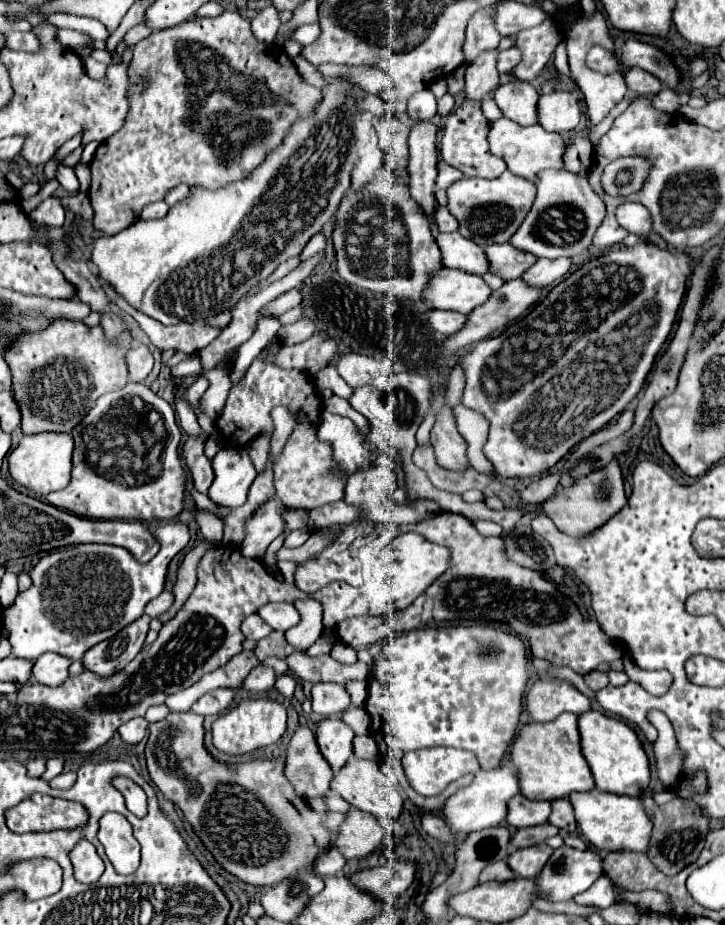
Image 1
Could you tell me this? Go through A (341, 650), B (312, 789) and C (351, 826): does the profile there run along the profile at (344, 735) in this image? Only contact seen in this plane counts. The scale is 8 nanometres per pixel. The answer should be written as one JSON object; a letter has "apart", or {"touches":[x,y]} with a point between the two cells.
{"A":"apart","B":{"touches":[322,753]},"C":"apart"}

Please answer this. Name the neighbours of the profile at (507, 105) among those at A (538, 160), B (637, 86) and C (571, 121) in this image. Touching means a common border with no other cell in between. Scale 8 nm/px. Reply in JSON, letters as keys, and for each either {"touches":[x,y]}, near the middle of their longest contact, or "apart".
{"A":{"touches":[519,123]},"B":"apart","C":{"touches":[537,108]}}

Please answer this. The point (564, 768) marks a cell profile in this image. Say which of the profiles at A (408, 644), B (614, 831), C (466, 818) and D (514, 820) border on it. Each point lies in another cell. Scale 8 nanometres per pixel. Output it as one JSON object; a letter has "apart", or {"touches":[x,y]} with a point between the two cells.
{"A":{"touches":[513,741]},"B":{"touches":[581,791]},"C":{"touches":[517,774]},"D":{"touches":[535,799]}}

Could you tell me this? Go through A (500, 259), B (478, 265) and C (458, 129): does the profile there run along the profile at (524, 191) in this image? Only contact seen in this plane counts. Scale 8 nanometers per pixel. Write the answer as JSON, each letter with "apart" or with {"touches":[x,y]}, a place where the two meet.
{"A":{"touches":[496,243]},"B":{"touches":[470,239]},"C":{"touches":[486,177]}}

